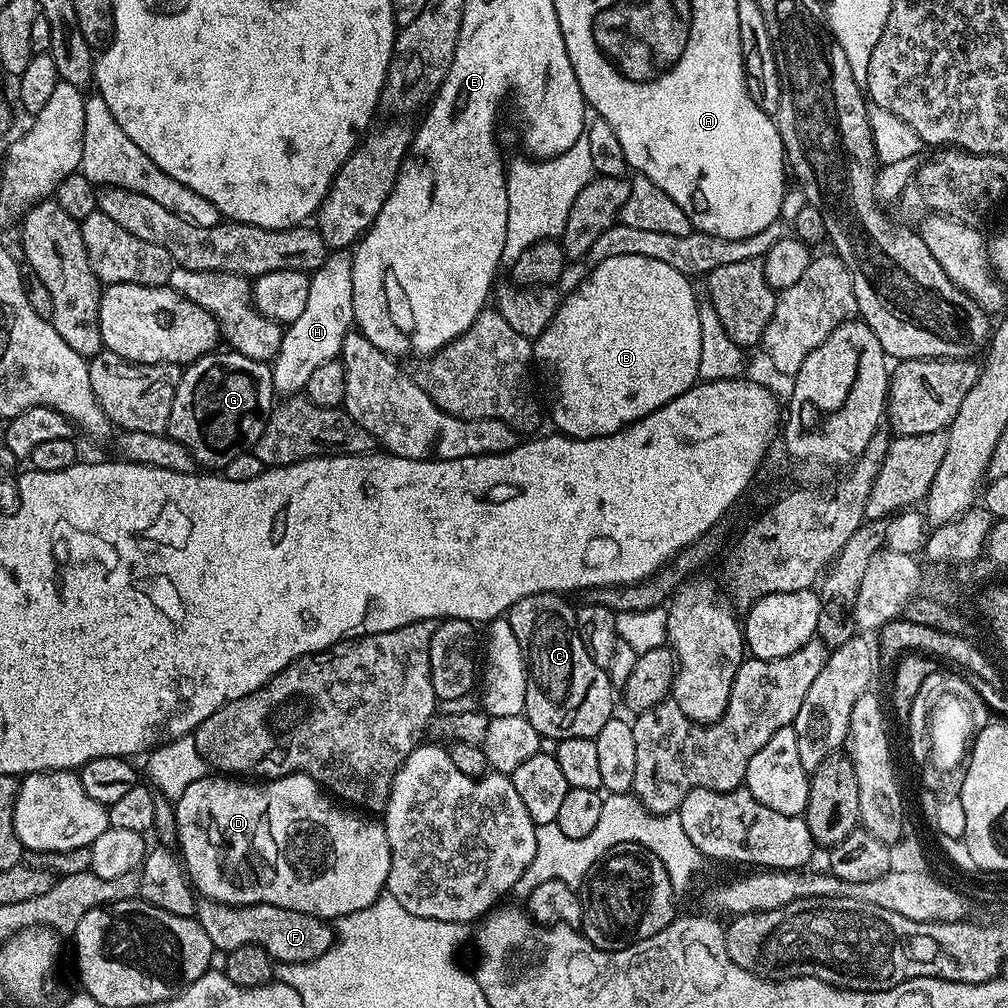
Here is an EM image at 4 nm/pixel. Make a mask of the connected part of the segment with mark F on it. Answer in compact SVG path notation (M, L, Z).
M204 900L198 908L198 919L206 938L210 938L217 953L227 954L240 946L254 946L266 952L274 962L282 964L308 964L317 960L334 943L334 928L319 916L302 914L269 904L215 904Z

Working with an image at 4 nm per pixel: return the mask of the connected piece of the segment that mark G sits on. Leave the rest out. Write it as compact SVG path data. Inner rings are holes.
M231 350L220 351L207 352L181 371L167 431L167 435L191 450L197 465L204 467L205 464L208 470L223 470L226 462L238 458L238 454L253 451L258 438L262 438L262 430L266 430L266 422L274 407L271 367L256 356L244 356Z

